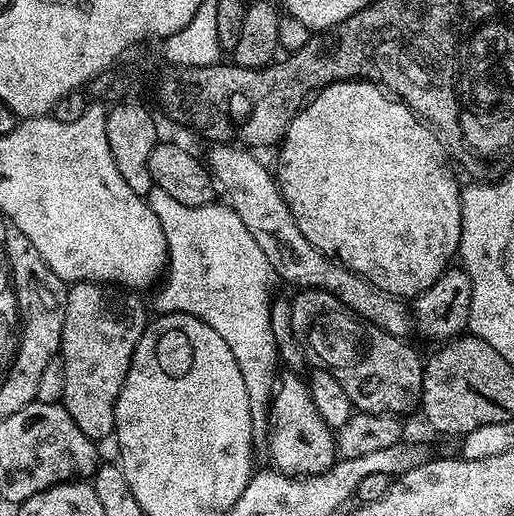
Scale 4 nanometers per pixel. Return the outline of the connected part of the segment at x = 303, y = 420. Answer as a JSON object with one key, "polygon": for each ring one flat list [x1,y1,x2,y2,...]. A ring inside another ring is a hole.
{"polygon":[[285,373,278,378,273,392,273,398,269,400,269,430,267,432,267,448,273,458,272,466,285,475,322,475,323,472,332,469,337,462,337,440,334,428,328,427,319,417,315,409,315,401,309,395,309,384,300,374]]}

